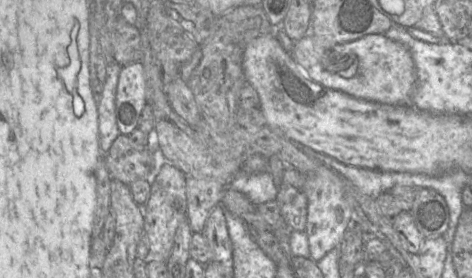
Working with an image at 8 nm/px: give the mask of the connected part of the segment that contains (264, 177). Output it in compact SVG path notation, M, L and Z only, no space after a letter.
M240 171L227 188L244 194L254 205L275 200L278 186L269 171L249 173Z

